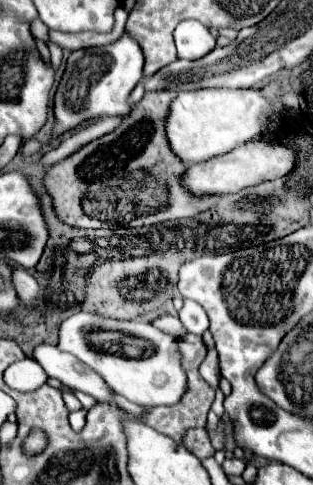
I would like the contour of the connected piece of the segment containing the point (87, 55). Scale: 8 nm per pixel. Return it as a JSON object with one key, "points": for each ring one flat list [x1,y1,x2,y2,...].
{"points":[[127,33,111,45,79,49,71,53,53,99,55,125,51,131,51,139,57,139,65,131,79,127,91,117,127,115,129,113,127,97,141,77,143,77,143,53]]}

